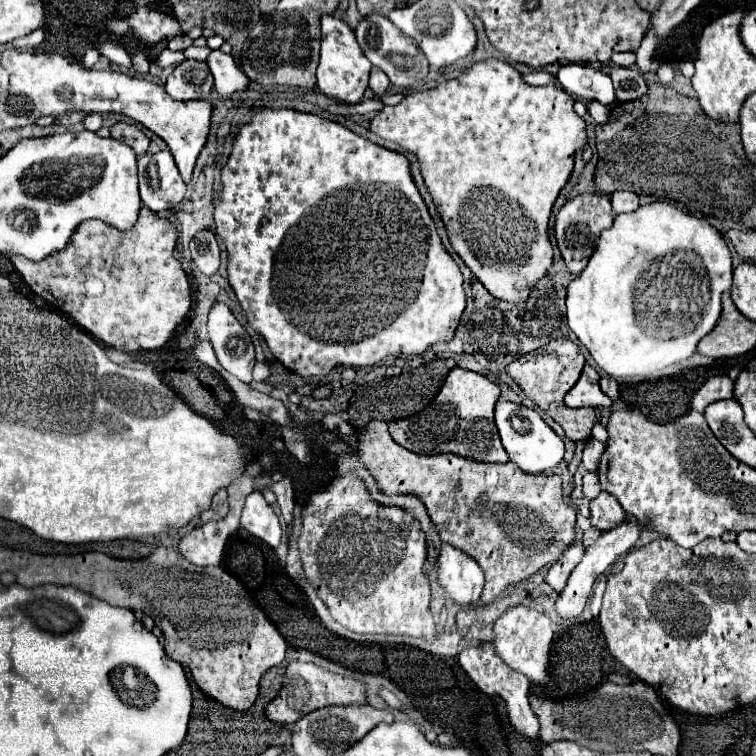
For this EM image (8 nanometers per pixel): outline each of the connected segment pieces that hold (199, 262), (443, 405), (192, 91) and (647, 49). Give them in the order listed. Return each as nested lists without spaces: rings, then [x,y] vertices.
[[[200,230],[190,240],[190,254],[192,254],[192,262],[196,264],[196,268],[202,274],[212,276],[212,274],[218,272],[218,266],[220,266],[220,250],[218,250],[216,236],[210,230]]]
[[[452,368],[438,396],[422,412],[388,422],[390,436],[394,442],[416,454],[442,454],[452,452],[476,462],[508,462],[508,454],[502,448],[498,428],[494,424],[494,406],[500,398],[500,386],[490,382],[486,376]]]
[[[184,60],[168,76],[164,88],[174,100],[198,100],[212,92],[214,80],[206,62]]]
[[[648,30],[640,48],[636,50],[636,68],[644,74],[656,74],[660,68],[660,62],[656,62],[654,58],[654,50],[658,48],[658,40],[656,36]]]

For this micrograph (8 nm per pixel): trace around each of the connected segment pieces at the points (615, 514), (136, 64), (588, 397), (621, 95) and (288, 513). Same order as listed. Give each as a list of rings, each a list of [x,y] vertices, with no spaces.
[[[600,492],[598,498],[590,500],[590,524],[598,530],[610,530],[624,522],[624,510],[620,502],[608,492]]]
[[[142,52],[132,54],[132,68],[136,74],[148,74],[148,58]]]
[[[586,364],[584,370],[582,370],[580,380],[564,396],[564,404],[570,406],[570,408],[582,408],[582,406],[592,406],[592,408],[606,406],[606,408],[610,408],[612,400],[600,390],[598,378],[600,378],[598,372],[590,364]]]
[[[614,66],[610,70],[610,78],[614,82],[614,90],[620,102],[636,100],[646,92],[646,80],[636,68],[620,68]]]
[[[288,476],[282,478],[282,482],[270,486],[270,490],[278,496],[278,504],[280,504],[280,510],[284,514],[284,520],[286,524],[290,524],[292,520],[292,508],[294,508],[294,490],[292,490],[292,480]]]

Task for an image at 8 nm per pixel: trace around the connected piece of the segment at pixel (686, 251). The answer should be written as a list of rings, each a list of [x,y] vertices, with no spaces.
[[[652,202],[646,206],[640,206],[638,210],[630,212],[630,214],[618,214],[614,218],[612,228],[602,230],[600,238],[598,238],[598,246],[594,250],[594,254],[590,256],[586,268],[582,270],[582,274],[578,274],[570,284],[568,284],[568,296],[566,296],[566,318],[568,318],[568,326],[570,330],[578,336],[578,340],[588,348],[590,356],[594,358],[594,362],[612,378],[618,381],[629,383],[638,383],[643,381],[656,381],[670,376],[669,366],[682,362],[686,358],[690,358],[696,352],[698,342],[710,334],[714,330],[714,326],[718,324],[718,318],[722,314],[722,302],[720,296],[722,292],[726,292],[732,286],[732,254],[730,248],[724,240],[724,236],[712,228],[704,218],[692,216],[682,212],[680,208],[668,204],[668,202]]]

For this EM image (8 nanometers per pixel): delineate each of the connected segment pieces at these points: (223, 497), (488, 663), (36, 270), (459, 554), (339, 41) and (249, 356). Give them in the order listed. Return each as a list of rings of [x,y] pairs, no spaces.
[[[220,490],[220,492],[214,496],[212,506],[214,506],[214,510],[216,510],[218,516],[224,518],[224,516],[228,514],[228,494],[226,494],[226,490]]]
[[[484,644],[484,646],[478,646],[478,648],[464,648],[458,656],[458,662],[460,666],[466,670],[466,674],[472,678],[472,682],[482,690],[486,692],[488,696],[500,696],[504,698],[506,702],[506,710],[508,710],[508,716],[510,716],[510,722],[512,726],[528,736],[528,738],[536,738],[538,736],[538,718],[534,716],[532,708],[530,708],[530,702],[528,702],[528,692],[530,692],[530,680],[526,680],[526,676],[514,668],[510,668],[508,664],[504,664],[492,644]]]
[[[142,206],[138,222],[128,232],[120,232],[118,228],[102,220],[84,220],[74,230],[70,244],[50,254],[46,260],[34,262],[18,254],[8,254],[8,258],[38,296],[72,316],[104,346],[130,354],[138,350],[162,348],[192,308],[190,280],[182,268],[182,262],[174,258],[176,240],[178,230],[174,228],[174,224],[170,220],[158,218],[156,212]]]
[[[446,542],[440,546],[436,578],[448,596],[462,608],[476,604],[484,586],[484,574],[478,562],[464,550]]]
[[[324,14],[320,18],[320,60],[318,60],[318,90],[330,98],[336,98],[346,104],[358,104],[364,98],[364,90],[368,88],[368,74],[372,64],[362,54],[354,30],[340,18],[332,14]]]
[[[216,302],[210,310],[208,336],[222,368],[250,384],[256,362],[252,338],[230,312],[230,308],[222,302]]]

